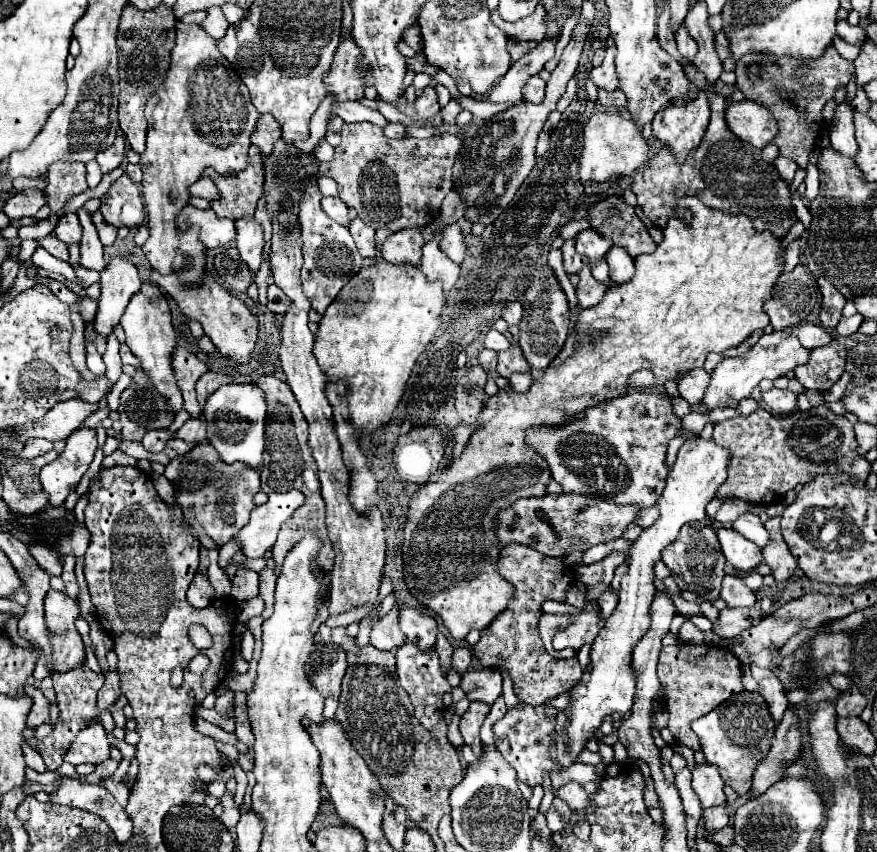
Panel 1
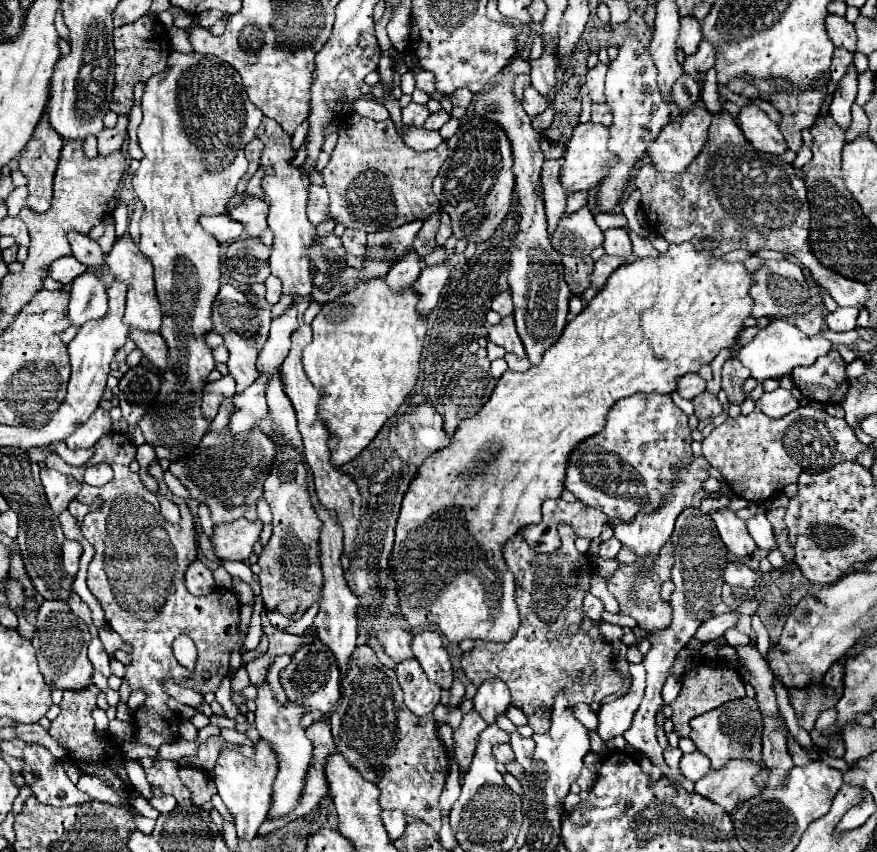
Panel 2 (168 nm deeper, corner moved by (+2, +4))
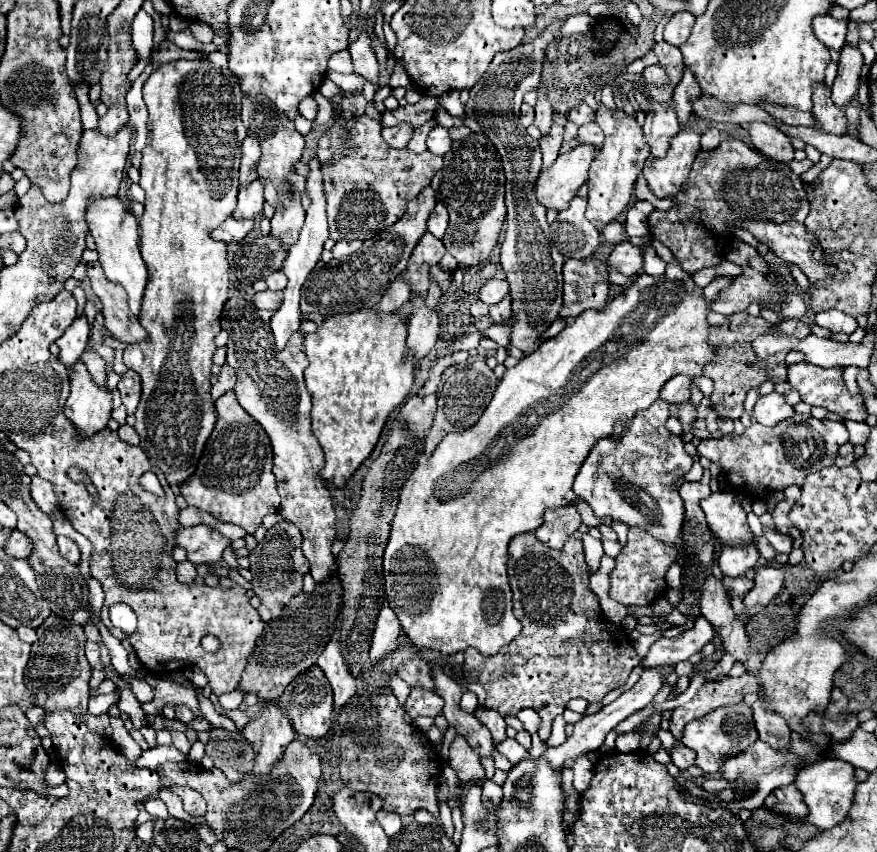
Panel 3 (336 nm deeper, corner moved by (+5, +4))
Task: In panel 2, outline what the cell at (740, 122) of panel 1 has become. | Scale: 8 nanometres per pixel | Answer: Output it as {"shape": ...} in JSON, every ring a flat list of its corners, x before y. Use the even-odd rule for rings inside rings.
{"shape":[[749,104,741,108,737,120,741,132,757,150,769,154,783,154,787,150,779,126,757,104]]}

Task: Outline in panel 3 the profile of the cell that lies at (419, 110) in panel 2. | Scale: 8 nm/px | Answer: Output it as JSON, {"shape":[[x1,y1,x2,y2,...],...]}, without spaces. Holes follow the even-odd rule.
{"shape":[[400,122,400,124,396,124,396,126,392,126,392,128,382,128,382,138,384,138,384,142,388,142,388,146,392,146,392,148,406,148,406,144,408,144,408,140,412,138,412,126,408,126,406,122]]}

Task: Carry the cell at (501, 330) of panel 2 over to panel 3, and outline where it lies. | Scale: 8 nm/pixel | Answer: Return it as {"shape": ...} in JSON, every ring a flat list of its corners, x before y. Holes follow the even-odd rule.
{"shape":[[506,296,506,298,504,298,504,302,498,302,496,306,490,306,490,318,492,318,496,324,500,324,500,322,508,320,508,318,510,318,510,314,512,314,510,304,512,304,512,298,510,298,510,296]]}

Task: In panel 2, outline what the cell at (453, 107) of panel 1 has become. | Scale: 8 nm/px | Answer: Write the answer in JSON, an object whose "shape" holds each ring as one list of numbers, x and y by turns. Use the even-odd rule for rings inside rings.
{"shape":[[439,110,439,112,435,112,435,114,431,114,431,116,427,118,427,122,423,124,423,128,425,128,425,130,439,130,449,118,451,118,451,116,449,116,445,110]]}

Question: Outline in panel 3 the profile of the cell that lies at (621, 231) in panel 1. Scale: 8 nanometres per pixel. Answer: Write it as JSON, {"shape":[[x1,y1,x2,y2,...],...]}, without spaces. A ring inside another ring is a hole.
{"shape":[[644,246,644,272,650,276,660,276,666,270,666,262,654,252,652,246]]}

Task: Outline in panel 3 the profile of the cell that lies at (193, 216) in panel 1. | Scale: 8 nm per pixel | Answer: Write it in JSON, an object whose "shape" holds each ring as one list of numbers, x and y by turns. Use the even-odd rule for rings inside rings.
{"shape":[[228,218,220,224,220,228,216,228,212,232,212,238,222,240,226,244,230,242,240,242,248,236,248,232,254,228,254,220,236,220,236,218]]}

